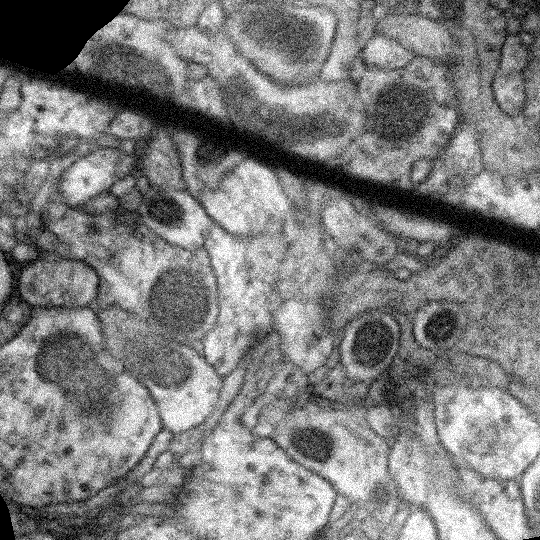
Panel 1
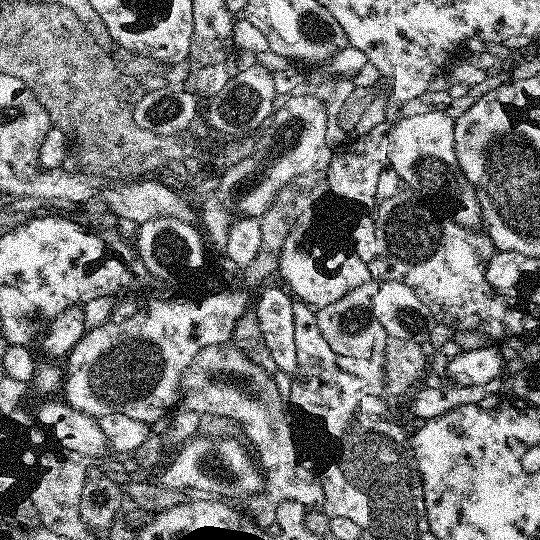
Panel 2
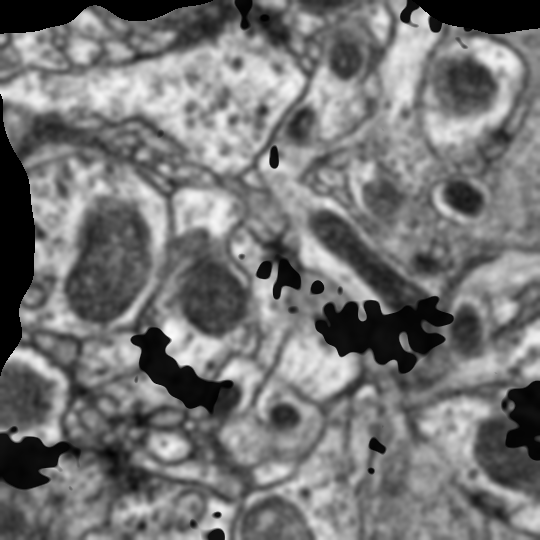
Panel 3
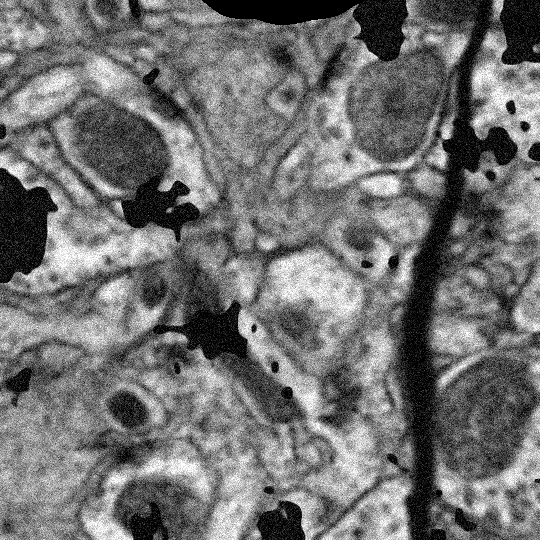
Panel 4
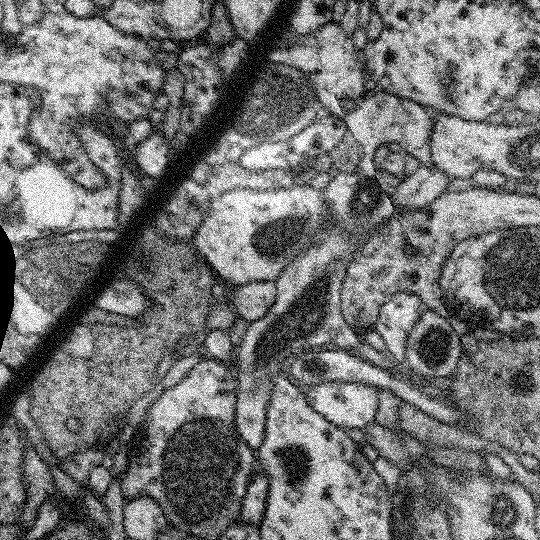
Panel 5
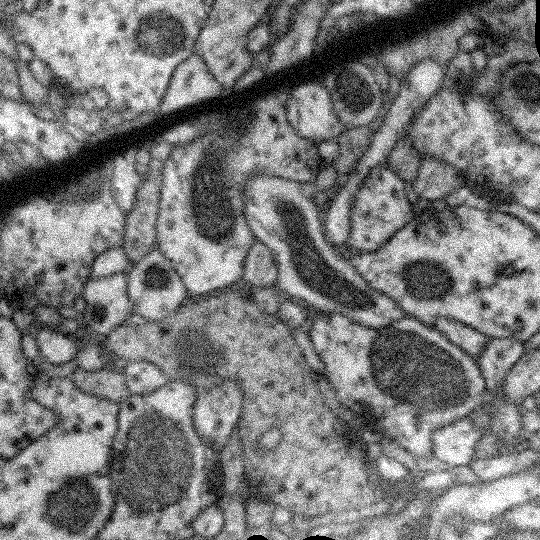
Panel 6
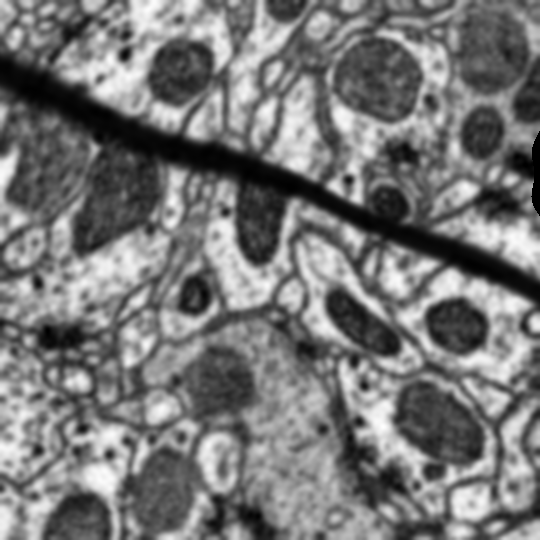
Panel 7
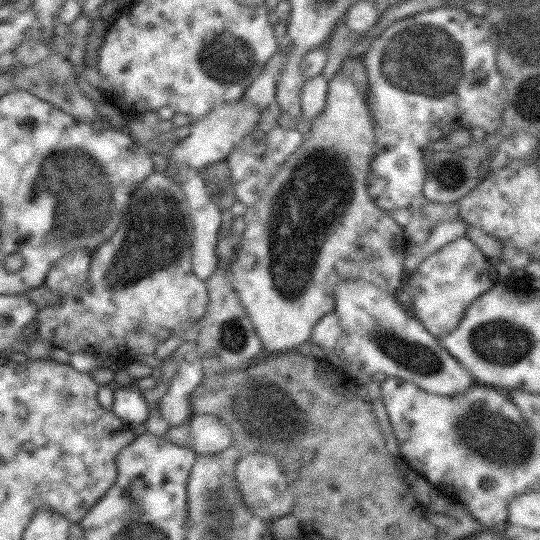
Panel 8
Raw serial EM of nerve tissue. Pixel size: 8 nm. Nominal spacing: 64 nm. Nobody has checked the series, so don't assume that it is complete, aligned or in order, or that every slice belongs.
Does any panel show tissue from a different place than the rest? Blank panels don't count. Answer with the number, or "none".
none

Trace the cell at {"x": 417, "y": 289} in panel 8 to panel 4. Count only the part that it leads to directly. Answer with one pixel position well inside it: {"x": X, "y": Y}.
{"x": 110, "y": 301}

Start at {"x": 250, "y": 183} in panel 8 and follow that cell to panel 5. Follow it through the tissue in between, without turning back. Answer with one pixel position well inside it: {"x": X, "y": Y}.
{"x": 306, "y": 312}

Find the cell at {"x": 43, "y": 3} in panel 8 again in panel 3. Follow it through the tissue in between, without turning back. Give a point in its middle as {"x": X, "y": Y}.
{"x": 84, "y": 21}

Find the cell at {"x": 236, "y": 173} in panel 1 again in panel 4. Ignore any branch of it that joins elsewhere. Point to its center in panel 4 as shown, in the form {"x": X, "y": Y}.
{"x": 312, "y": 294}

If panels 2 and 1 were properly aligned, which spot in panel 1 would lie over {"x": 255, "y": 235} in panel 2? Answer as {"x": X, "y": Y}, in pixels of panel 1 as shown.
{"x": 326, "y": 220}

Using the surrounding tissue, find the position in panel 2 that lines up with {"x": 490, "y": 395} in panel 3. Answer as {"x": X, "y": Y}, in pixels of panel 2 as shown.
{"x": 150, "y": 310}

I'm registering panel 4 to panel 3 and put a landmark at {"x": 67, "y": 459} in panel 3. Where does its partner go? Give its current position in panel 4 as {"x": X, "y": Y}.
{"x": 536, "y": 237}

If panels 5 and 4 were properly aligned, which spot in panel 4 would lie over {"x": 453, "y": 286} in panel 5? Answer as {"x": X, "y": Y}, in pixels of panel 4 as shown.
{"x": 175, "y": 447}

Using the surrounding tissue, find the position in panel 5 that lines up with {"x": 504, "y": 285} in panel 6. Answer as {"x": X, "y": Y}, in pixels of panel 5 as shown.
{"x": 317, "y": 539}

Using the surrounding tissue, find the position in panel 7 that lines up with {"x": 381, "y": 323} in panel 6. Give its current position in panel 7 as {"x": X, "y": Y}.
{"x": 405, "y": 368}

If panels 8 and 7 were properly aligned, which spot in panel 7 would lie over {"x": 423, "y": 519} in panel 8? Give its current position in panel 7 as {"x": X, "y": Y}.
{"x": 366, "y": 505}

